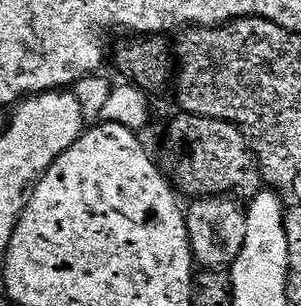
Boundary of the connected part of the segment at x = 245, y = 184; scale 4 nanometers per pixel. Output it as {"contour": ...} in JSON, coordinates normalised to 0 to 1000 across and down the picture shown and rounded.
{"contour":[[[591,373],[551,431],[551,474],[538,484],[532,536],[568,605],[608,644],[618,637],[631,641],[628,647],[751,647],[774,634],[827,660],[877,614],[870,565],[857,556],[857,529],[831,461],[817,454],[817,435],[787,418],[781,405],[761,405],[718,386]]]}

